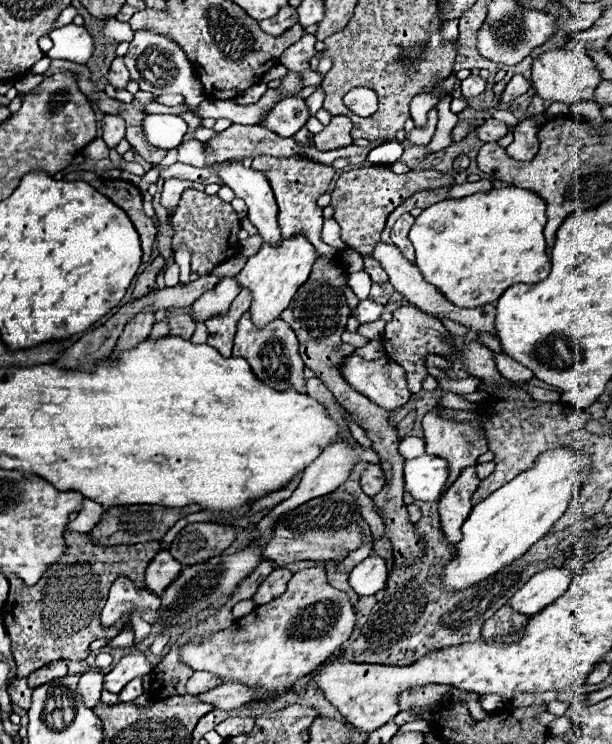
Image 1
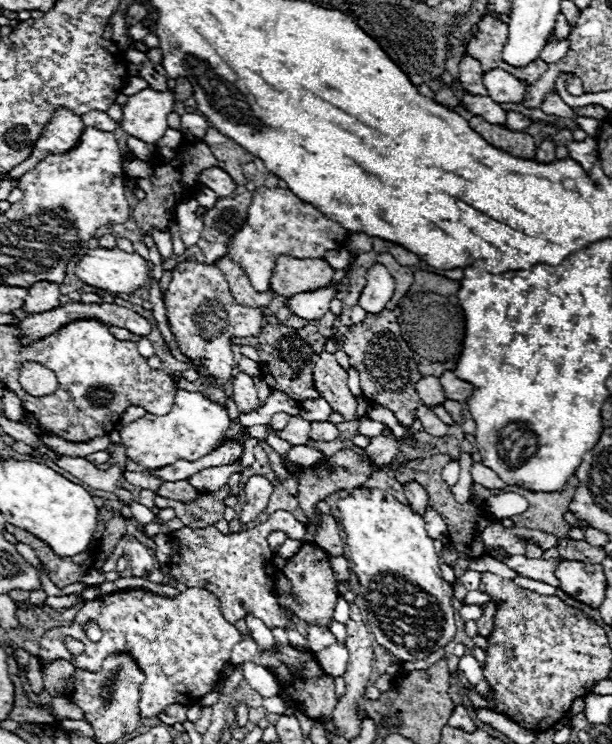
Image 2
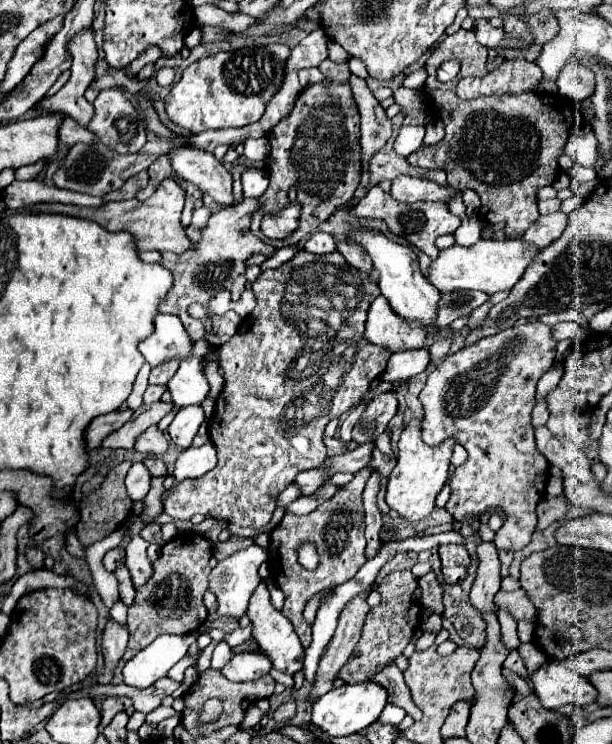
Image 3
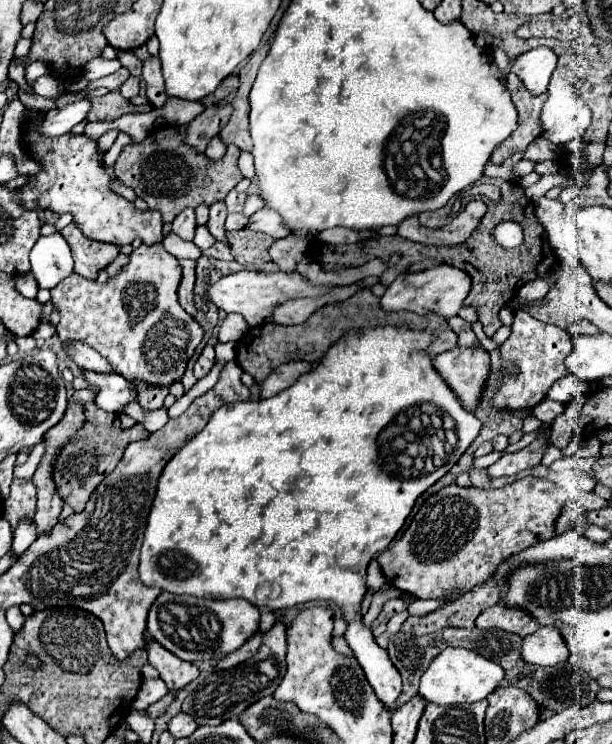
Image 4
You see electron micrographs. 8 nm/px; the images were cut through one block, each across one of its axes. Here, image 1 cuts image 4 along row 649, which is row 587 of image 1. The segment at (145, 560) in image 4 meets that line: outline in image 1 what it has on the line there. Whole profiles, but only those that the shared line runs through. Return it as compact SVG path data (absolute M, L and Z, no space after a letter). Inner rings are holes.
M372 554L348 574L348 584L352 586L352 590L356 594L372 596L380 588L386 586L386 576L388 576L388 570L386 570L384 560L376 554Z

